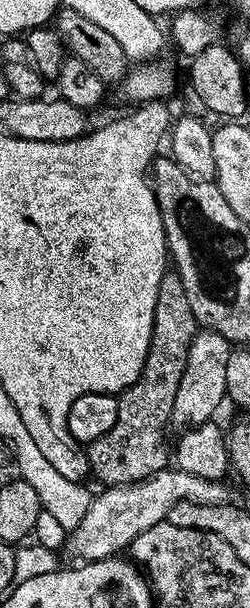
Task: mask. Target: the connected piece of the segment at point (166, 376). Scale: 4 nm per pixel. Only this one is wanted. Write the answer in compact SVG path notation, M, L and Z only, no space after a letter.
M175 271L165 272L159 283L151 343L143 371L137 382L117 397L115 427L87 445L89 472L102 481L102 486L139 483L170 464L170 454L169 457L165 454L165 428L170 428L179 379L183 379L187 367L187 351L198 332L191 303L187 303L187 291L183 291L183 279Z

